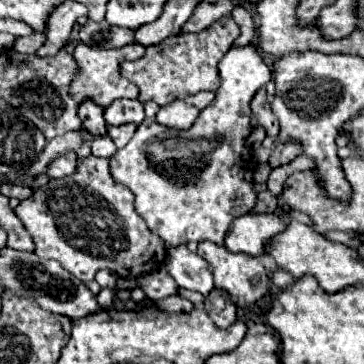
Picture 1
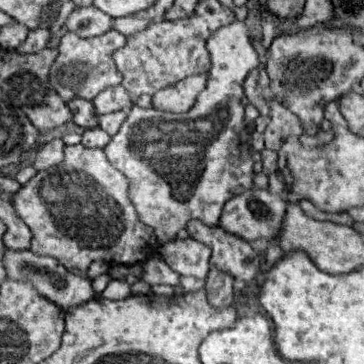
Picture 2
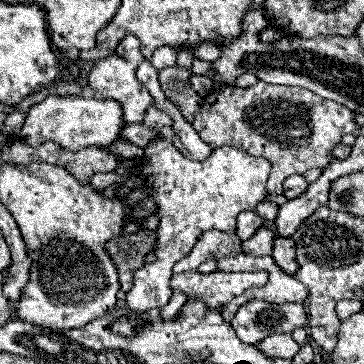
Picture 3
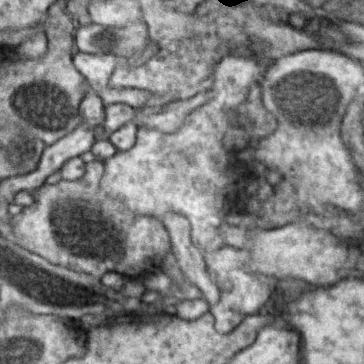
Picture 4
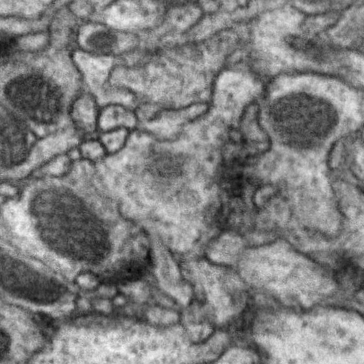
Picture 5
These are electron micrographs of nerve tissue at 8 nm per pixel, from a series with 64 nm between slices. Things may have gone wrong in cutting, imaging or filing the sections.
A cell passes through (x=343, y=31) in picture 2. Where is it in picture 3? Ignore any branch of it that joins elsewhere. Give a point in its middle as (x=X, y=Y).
(x=64, y=224)

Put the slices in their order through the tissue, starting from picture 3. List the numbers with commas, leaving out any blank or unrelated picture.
3, 4, 5, 1, 2

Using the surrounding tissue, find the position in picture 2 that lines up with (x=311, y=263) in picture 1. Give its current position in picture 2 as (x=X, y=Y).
(x=305, y=244)

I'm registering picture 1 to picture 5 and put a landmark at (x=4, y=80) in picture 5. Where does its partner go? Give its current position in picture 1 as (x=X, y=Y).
(x=9, y=82)

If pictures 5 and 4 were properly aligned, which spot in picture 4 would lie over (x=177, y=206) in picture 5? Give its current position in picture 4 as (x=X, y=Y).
(x=194, y=197)

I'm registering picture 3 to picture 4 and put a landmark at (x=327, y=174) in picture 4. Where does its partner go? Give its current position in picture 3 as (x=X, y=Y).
(x=42, y=206)

